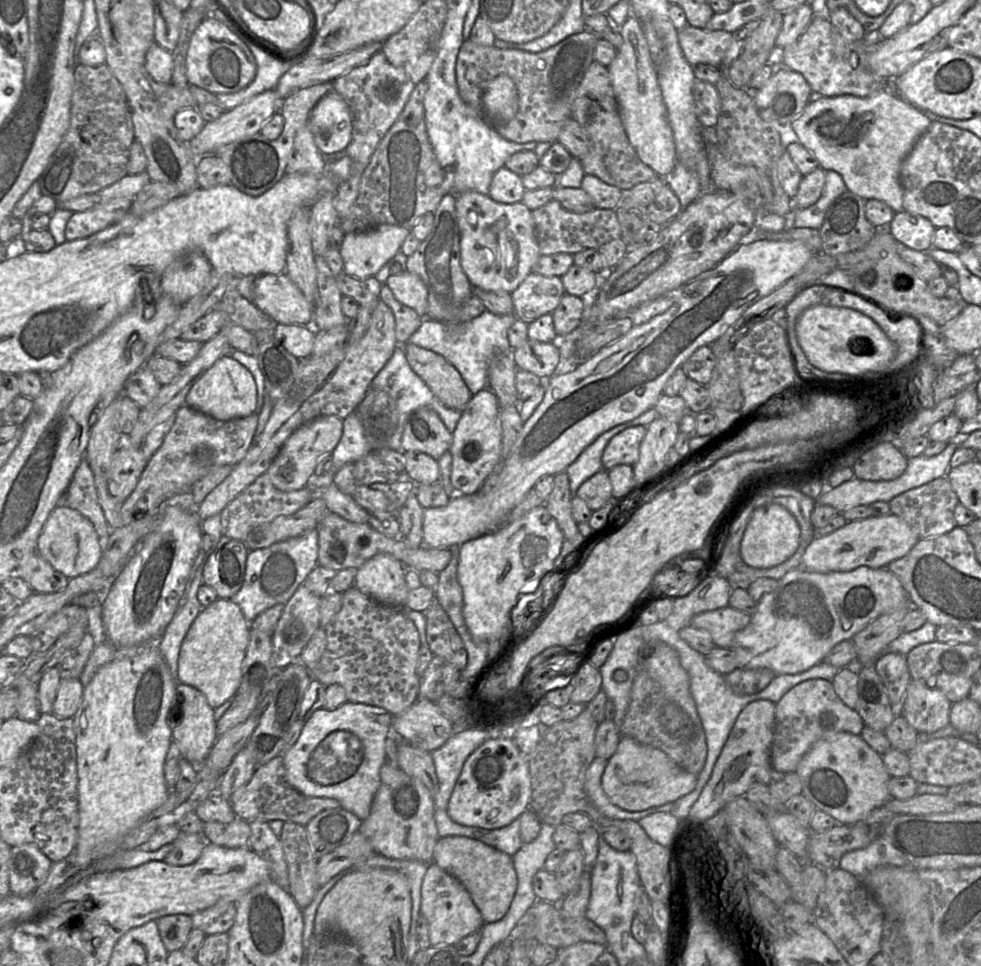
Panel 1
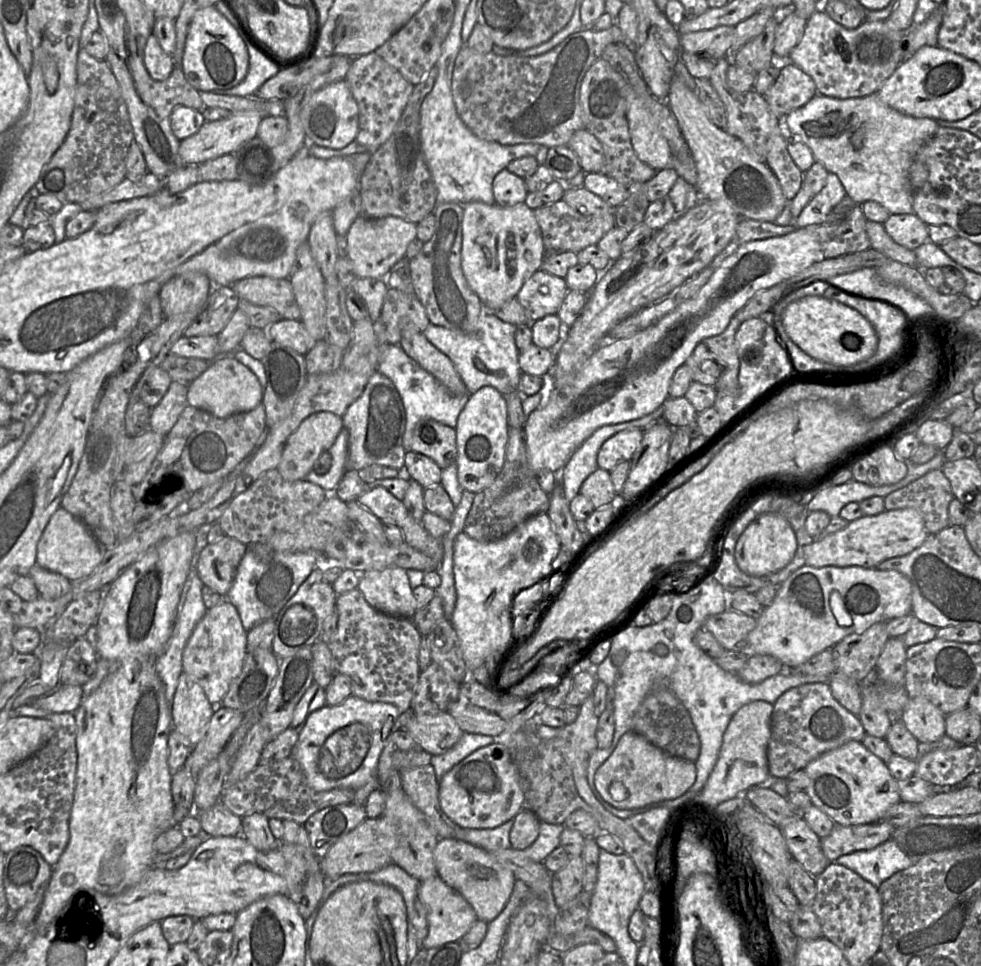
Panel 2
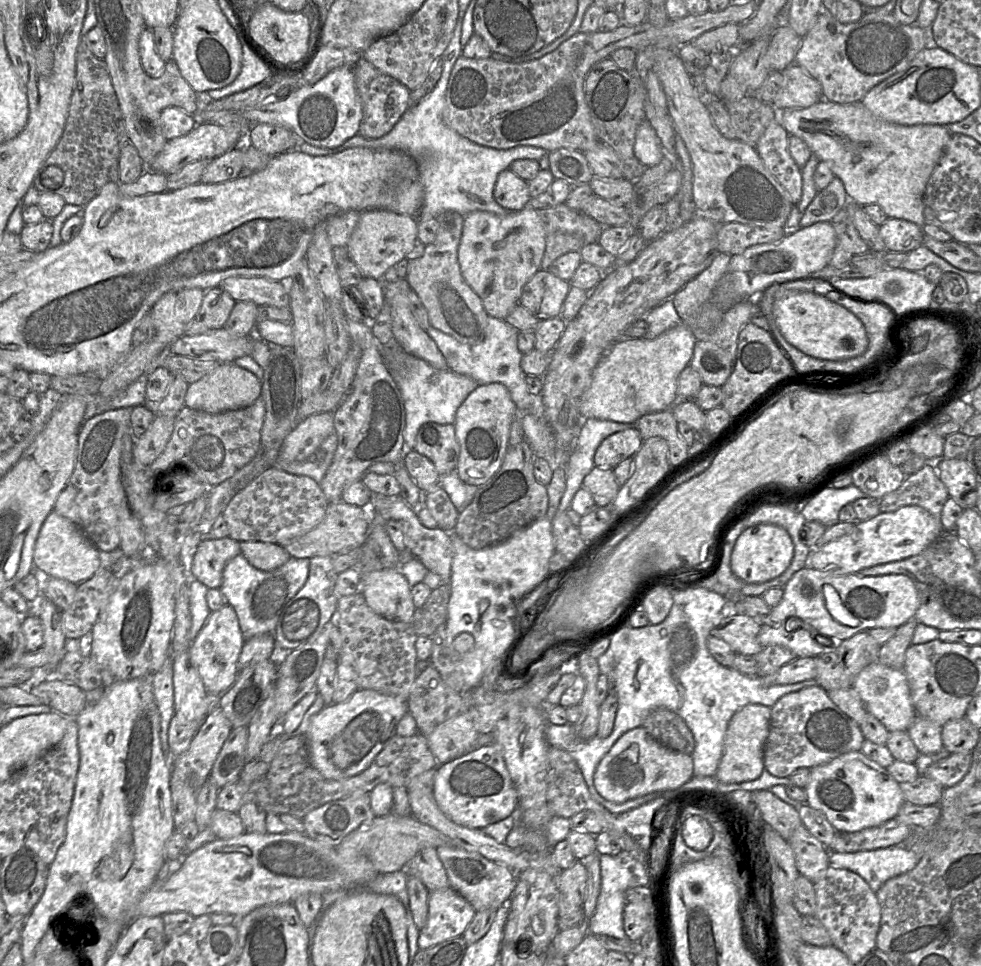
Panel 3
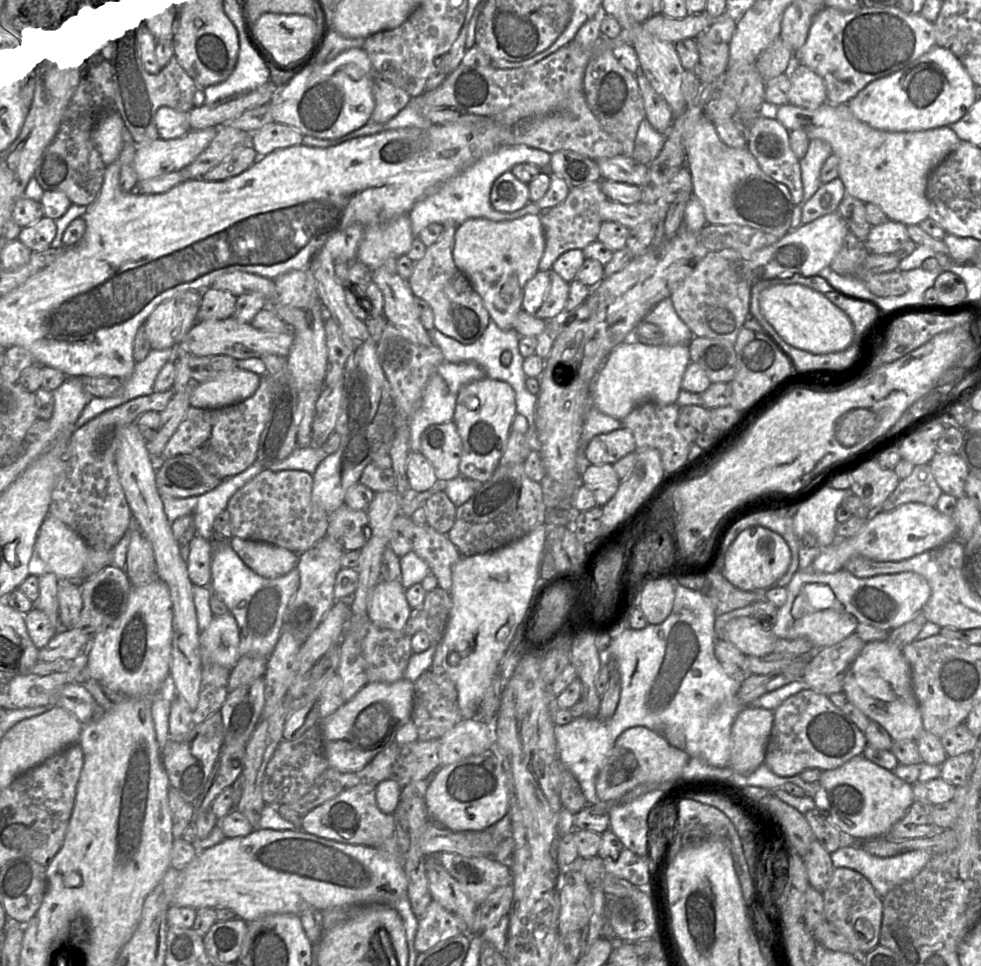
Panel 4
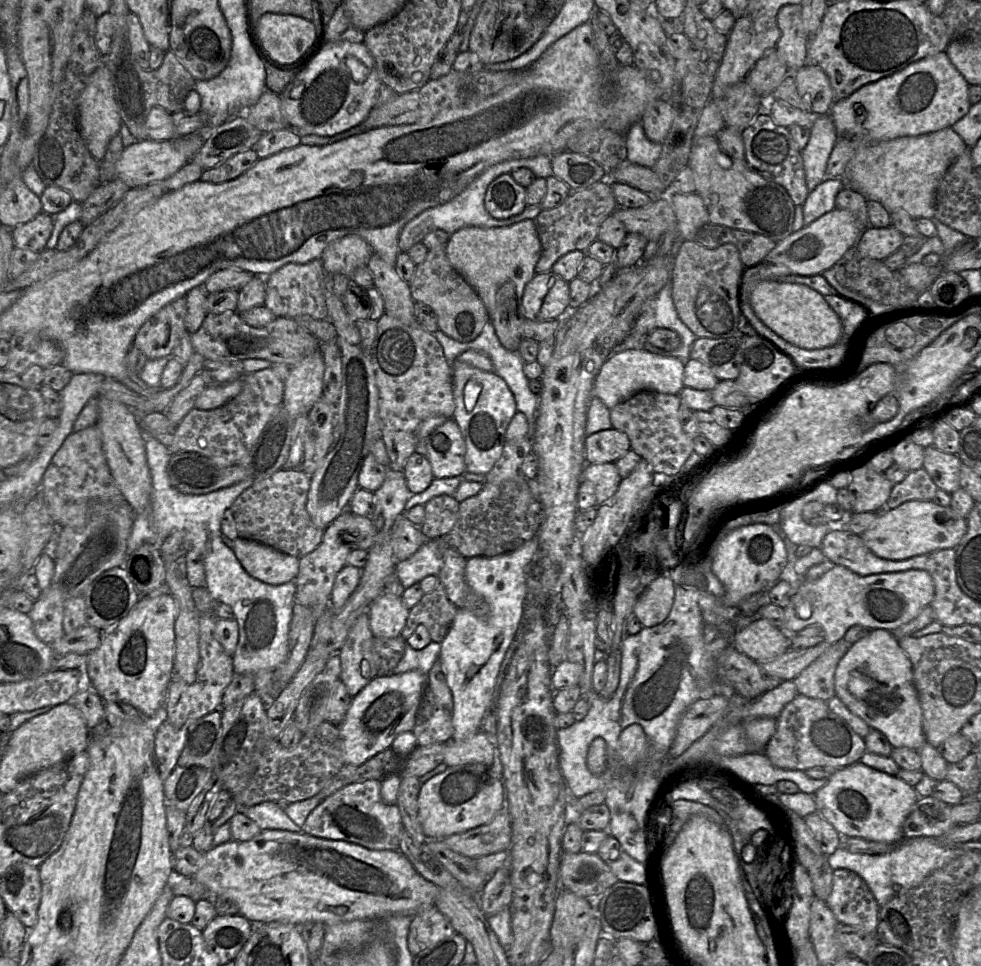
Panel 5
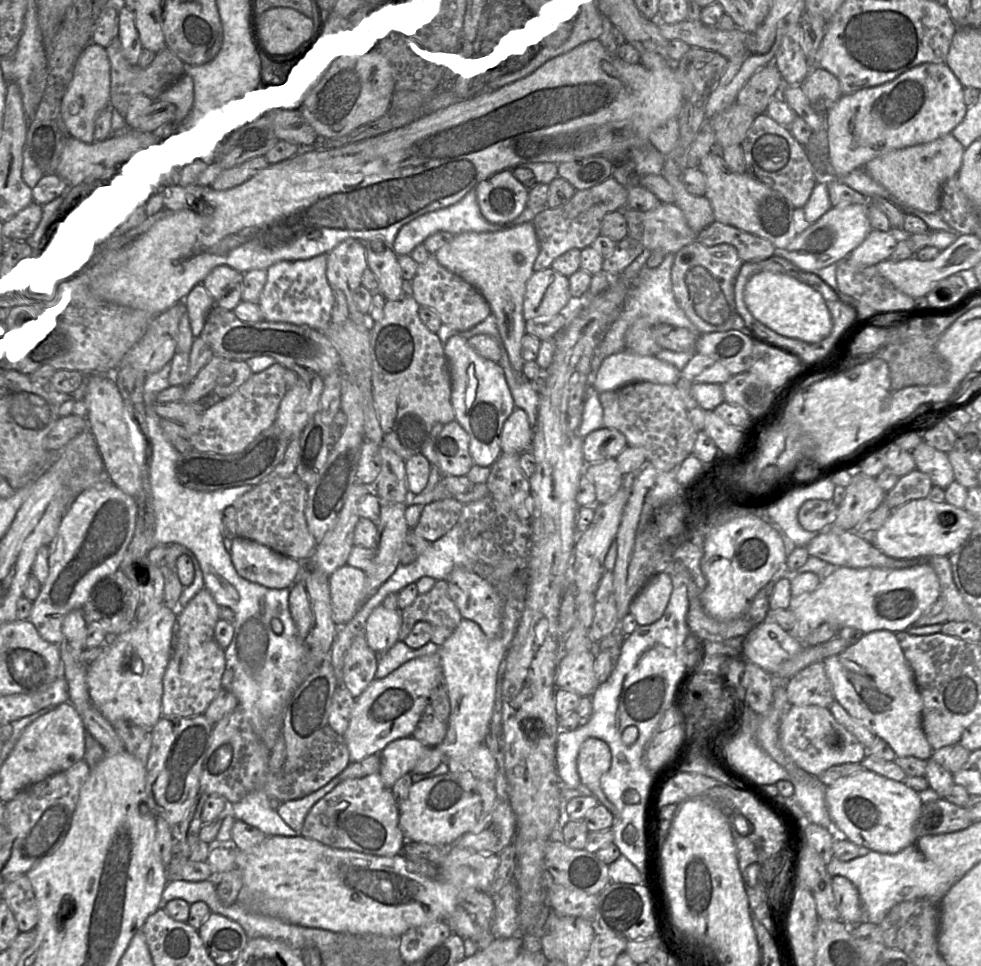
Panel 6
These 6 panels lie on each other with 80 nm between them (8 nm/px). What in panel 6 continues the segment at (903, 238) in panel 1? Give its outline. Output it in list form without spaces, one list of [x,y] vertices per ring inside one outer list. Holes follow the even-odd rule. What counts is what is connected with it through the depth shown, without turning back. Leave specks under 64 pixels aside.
[[[871,230],[866,239],[848,256],[852,262],[863,266],[875,266],[890,259],[899,240],[894,232]]]

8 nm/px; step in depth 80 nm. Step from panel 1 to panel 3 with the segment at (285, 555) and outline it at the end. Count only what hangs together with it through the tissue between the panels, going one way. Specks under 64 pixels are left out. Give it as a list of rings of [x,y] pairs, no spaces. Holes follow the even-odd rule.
[[[241,553],[226,564],[219,590],[238,616],[244,641],[259,634],[274,634],[283,607],[305,584],[309,564],[307,558],[291,557],[279,568],[262,571],[253,567]]]

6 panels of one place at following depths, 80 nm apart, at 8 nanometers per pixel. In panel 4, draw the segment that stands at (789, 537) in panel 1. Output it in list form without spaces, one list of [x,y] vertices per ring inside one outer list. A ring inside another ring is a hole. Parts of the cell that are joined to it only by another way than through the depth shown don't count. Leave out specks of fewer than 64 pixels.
[[[749,527],[728,547],[721,573],[740,590],[765,590],[786,573],[790,561],[791,551],[783,537],[765,527]]]

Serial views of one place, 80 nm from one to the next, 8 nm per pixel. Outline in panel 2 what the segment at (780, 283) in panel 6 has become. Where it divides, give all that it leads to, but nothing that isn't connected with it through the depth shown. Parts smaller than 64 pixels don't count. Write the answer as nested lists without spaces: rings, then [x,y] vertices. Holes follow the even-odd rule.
[[[806,296],[791,302],[783,312],[783,327],[791,340],[812,358],[848,367],[869,359],[877,350],[878,336],[872,324],[857,310],[823,296]]]

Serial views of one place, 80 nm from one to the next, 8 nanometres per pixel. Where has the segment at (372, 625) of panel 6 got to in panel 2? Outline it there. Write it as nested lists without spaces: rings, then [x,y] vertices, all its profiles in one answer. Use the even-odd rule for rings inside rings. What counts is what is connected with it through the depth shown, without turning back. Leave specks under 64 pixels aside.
[[[389,567],[359,574],[358,589],[371,607],[384,614],[413,621],[416,600],[405,569]]]

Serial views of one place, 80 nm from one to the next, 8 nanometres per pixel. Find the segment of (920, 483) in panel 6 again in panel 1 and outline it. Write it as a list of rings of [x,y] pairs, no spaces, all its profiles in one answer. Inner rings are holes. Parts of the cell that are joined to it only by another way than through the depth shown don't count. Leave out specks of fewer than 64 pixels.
[[[940,477],[908,490],[893,498],[888,504],[891,514],[904,520],[920,539],[941,536],[956,527],[954,510],[959,501],[947,477]]]

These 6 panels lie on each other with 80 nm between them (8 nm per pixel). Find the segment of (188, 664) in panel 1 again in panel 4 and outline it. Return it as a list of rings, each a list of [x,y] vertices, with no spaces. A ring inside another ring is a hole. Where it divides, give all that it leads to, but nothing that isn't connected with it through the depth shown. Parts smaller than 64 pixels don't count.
[[[230,612],[215,616],[209,627],[200,633],[199,642],[203,662],[215,662],[232,670],[240,658],[239,627]]]

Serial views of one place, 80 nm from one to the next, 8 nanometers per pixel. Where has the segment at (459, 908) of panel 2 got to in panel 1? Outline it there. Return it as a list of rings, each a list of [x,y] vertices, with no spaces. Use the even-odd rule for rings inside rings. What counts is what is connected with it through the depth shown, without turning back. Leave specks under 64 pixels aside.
[[[434,862],[428,864],[421,887],[421,914],[429,924],[431,946],[454,945],[484,925],[481,913],[466,888]]]

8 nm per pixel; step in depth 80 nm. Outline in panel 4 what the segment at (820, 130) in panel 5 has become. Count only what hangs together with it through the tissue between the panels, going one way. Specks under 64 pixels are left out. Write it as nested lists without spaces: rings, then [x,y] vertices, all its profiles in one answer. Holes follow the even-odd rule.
[[[812,139],[806,155],[800,160],[803,199],[798,204],[801,209],[822,185],[820,171],[825,160],[832,154],[831,146],[820,139]]]

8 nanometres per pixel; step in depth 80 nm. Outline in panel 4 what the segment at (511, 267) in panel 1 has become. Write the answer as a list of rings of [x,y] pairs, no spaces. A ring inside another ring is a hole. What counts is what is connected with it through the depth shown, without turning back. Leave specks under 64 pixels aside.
[[[527,214],[509,221],[471,218],[457,227],[453,260],[482,298],[491,320],[502,330],[513,330],[526,283],[537,273],[545,249],[540,216]]]

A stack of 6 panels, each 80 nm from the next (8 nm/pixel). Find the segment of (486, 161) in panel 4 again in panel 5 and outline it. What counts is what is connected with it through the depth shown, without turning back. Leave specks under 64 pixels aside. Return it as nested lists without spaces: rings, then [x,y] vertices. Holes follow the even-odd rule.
[[[538,155],[531,158],[506,160],[486,168],[455,198],[447,203],[426,209],[407,222],[402,228],[398,238],[400,252],[408,252],[413,245],[421,242],[429,232],[436,229],[444,230],[452,235],[459,229],[469,226],[482,228],[506,227],[527,219],[535,220],[537,215],[542,211],[541,203],[539,205],[527,205],[521,213],[509,218],[496,219],[488,213],[484,206],[485,194],[489,184],[498,176],[504,173],[511,173],[513,170],[521,167],[530,169],[537,178],[547,178],[551,176],[553,174],[551,157],[552,156]]]

